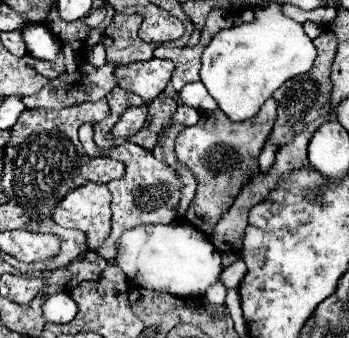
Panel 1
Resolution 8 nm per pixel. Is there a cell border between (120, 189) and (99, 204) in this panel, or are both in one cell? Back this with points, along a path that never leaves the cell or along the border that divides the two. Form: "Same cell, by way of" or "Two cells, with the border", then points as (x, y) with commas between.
Two cells, with the border (94, 251), (100, 244), (102, 244), (104, 240), (106, 240), (106, 238), (108, 238), (111, 230), (111, 194), (108, 190), (107, 185)

